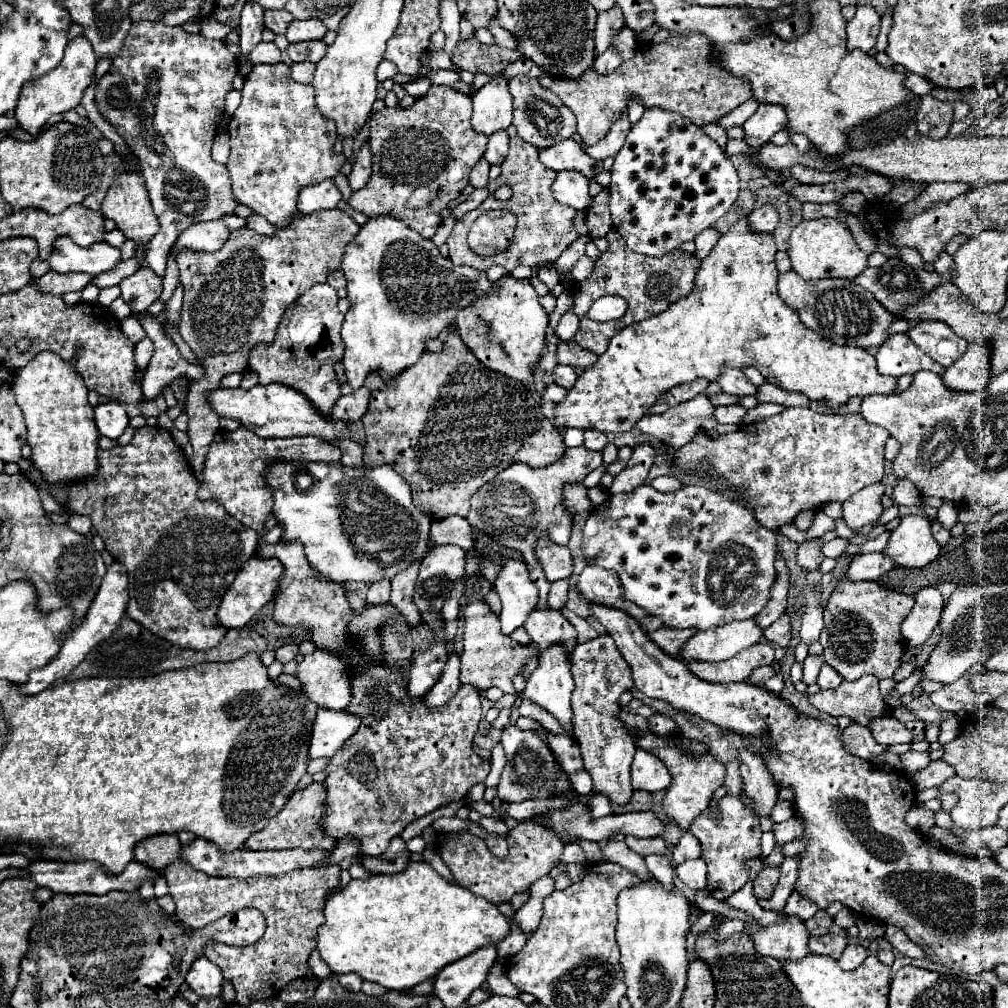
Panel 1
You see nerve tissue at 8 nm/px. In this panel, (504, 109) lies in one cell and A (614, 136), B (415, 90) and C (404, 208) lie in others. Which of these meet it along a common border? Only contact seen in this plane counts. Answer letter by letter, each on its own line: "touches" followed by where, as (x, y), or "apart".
A: apart
B: apart
C: touches (470, 120)

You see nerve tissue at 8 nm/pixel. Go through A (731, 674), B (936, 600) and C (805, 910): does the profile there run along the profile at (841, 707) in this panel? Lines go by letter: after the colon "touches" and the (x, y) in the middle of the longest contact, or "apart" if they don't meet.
A: apart
B: apart
C: apart

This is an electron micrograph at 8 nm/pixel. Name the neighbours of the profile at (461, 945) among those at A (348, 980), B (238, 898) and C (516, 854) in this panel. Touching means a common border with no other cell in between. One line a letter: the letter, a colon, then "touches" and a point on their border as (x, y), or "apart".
A: touches (354, 973)
B: touches (322, 924)
C: touches (474, 893)

